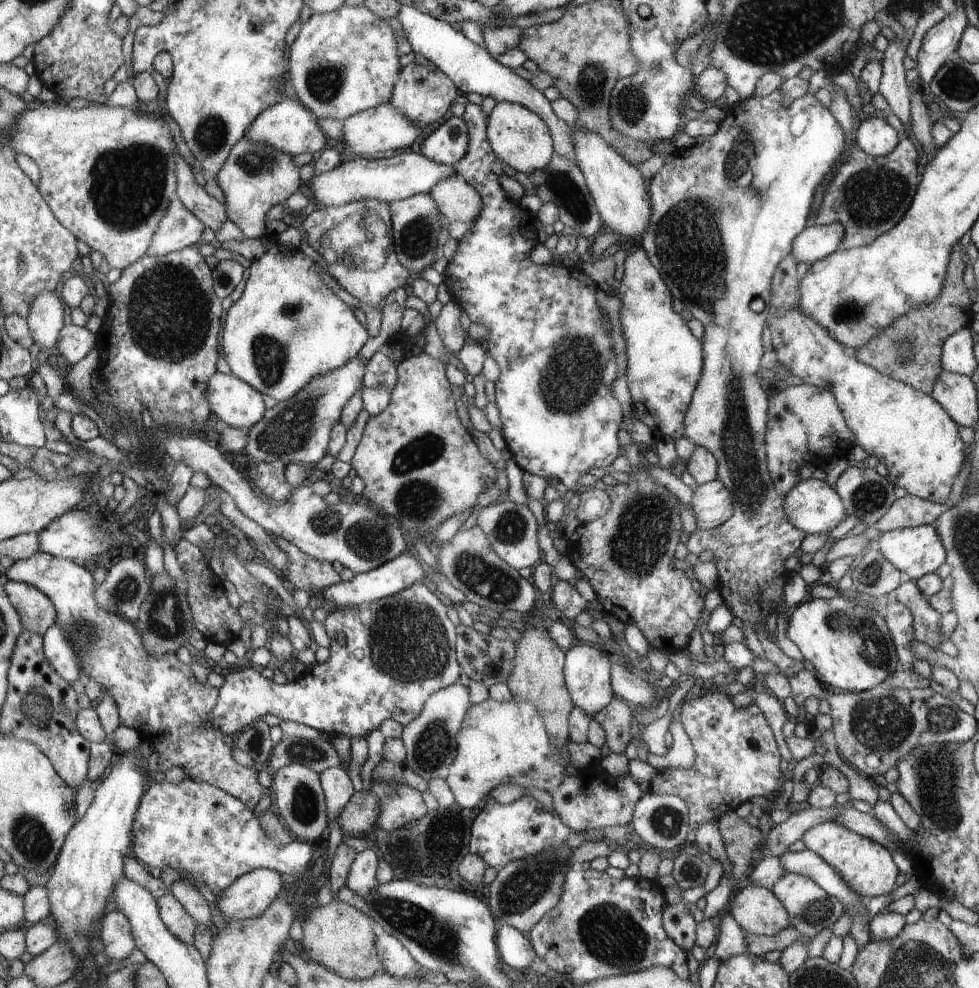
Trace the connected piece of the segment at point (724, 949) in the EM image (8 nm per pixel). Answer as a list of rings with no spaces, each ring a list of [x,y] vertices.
[[[721,916],[719,923],[719,940],[716,941],[714,957],[720,961],[728,960],[733,956],[748,953],[746,948],[746,932],[730,916]]]

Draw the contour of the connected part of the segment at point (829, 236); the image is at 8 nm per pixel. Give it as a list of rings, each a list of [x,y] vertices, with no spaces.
[[[838,222],[826,226],[809,224],[808,228],[795,238],[791,247],[792,256],[796,258],[797,264],[805,262],[812,266],[838,249],[843,234],[844,227]]]

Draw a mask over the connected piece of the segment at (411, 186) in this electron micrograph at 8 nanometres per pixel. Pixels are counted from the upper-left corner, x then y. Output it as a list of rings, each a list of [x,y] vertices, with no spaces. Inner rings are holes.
[[[415,148],[413,152],[406,150],[391,158],[381,158],[378,160],[348,158],[335,169],[324,174],[315,174],[309,180],[309,188],[314,196],[314,200],[319,205],[324,206],[344,206],[356,200],[377,200],[390,204],[392,201],[399,201],[410,198],[418,193],[430,192],[440,182],[448,178],[456,178],[456,170],[452,166],[438,164],[426,156],[422,156]]]

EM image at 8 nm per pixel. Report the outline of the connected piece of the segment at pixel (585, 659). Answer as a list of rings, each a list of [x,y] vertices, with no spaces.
[[[584,641],[578,642],[566,651],[563,673],[566,675],[567,689],[571,693],[574,705],[582,708],[584,714],[593,717],[600,710],[604,710],[615,697],[614,688],[610,688],[610,668],[612,664],[608,656],[592,646],[586,646]]]

